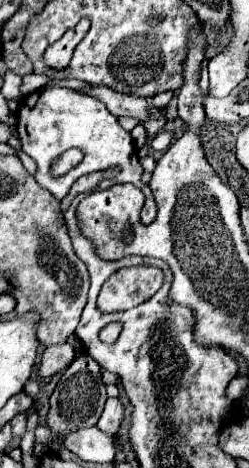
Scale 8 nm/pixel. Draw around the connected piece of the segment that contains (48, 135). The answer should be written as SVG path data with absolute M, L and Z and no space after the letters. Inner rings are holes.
M61 86L39 88L39 90L27 94L21 102L29 104L29 108L27 108L25 116L17 112L17 132L19 132L19 140L21 140L21 150L37 162L35 180L39 186L45 186L45 190L49 190L57 200L63 200L69 194L69 188L73 186L73 182L79 180L83 174L89 174L95 170L105 170L109 166L121 166L121 174L113 180L103 180L99 184L99 190L105 190L105 188L109 188L113 184L121 184L121 182L135 184L137 188L141 188L141 192L145 194L146 198L141 210L141 222L150 224L155 219L156 203L153 194L151 196L149 186L145 186L141 182L143 166L137 158L137 148L131 140L131 134L117 122L117 118L113 114L109 114L109 110L105 110L103 102L97 102L97 98L93 98L89 94L81 94L77 90L61 88ZM65 148L67 150L79 148L79 150L83 150L85 156L65 176L55 178L55 176L51 176L51 162L55 158L59 158L63 152L67 152ZM59 150L61 150L61 154L59 154Z

